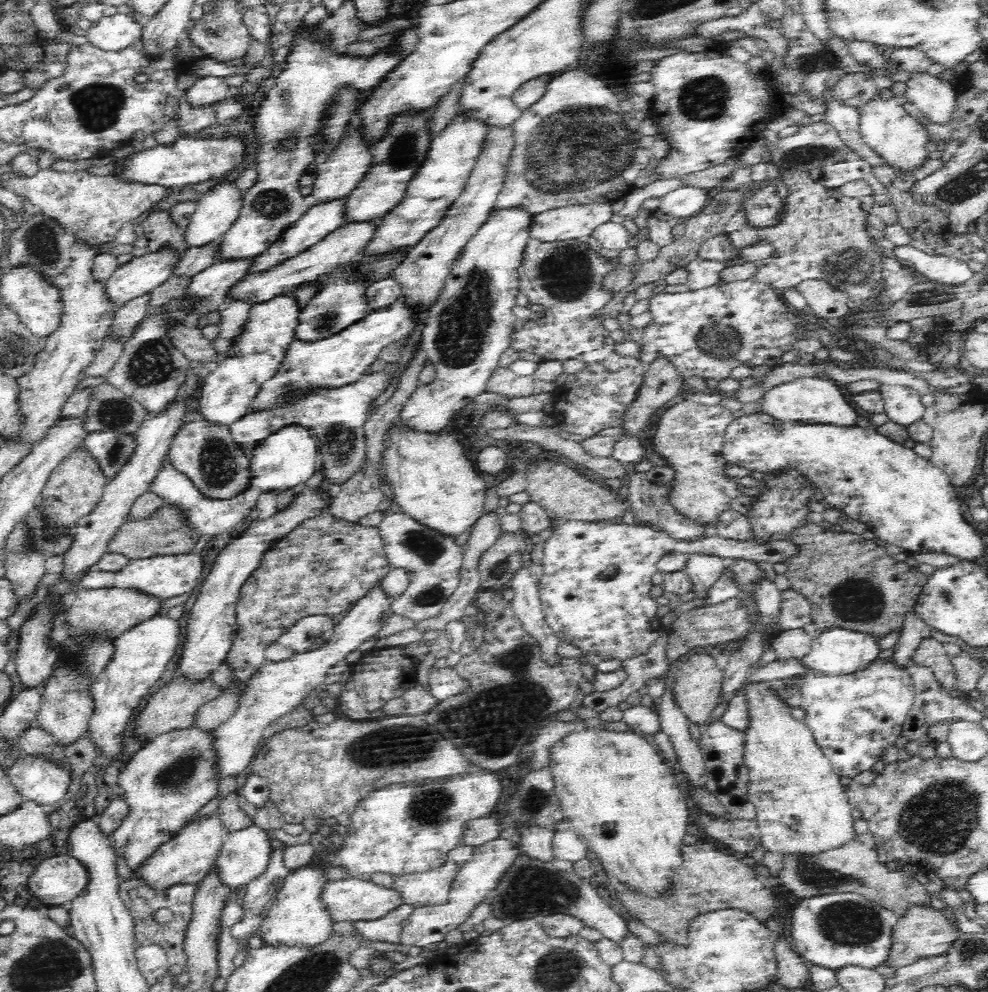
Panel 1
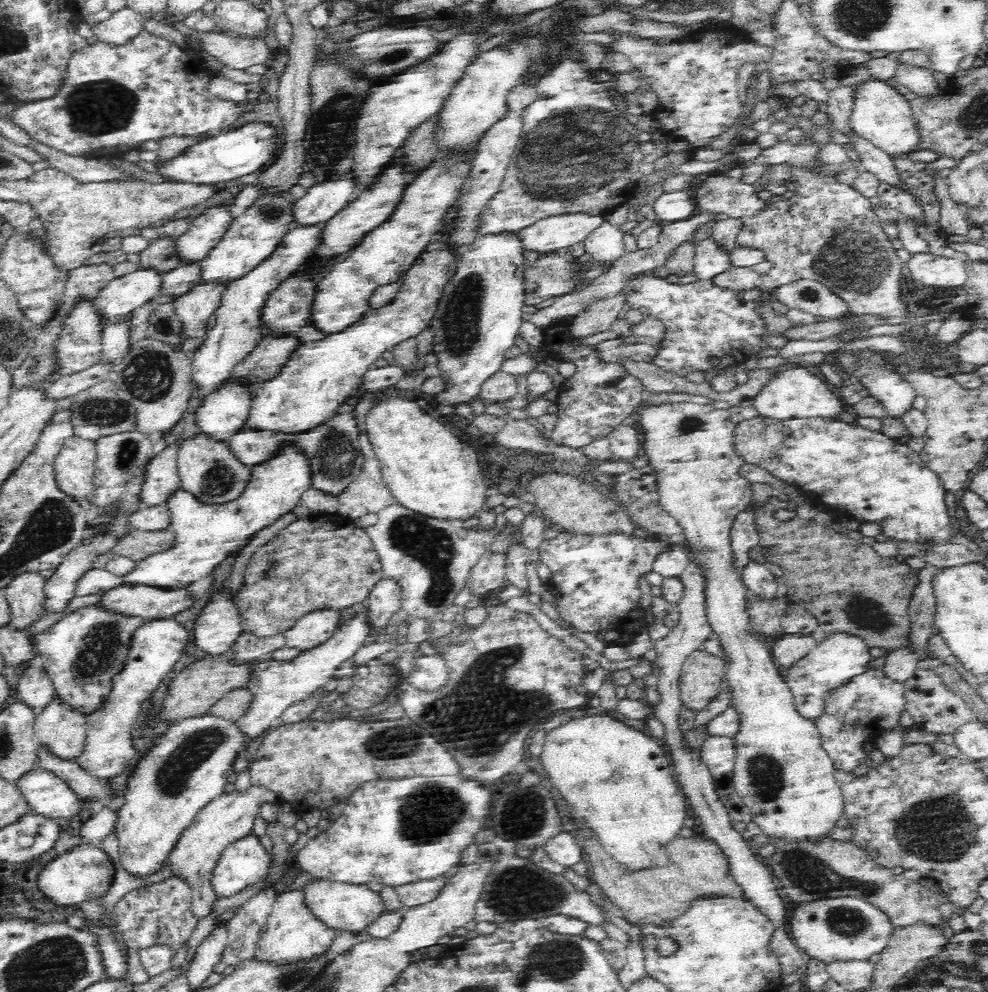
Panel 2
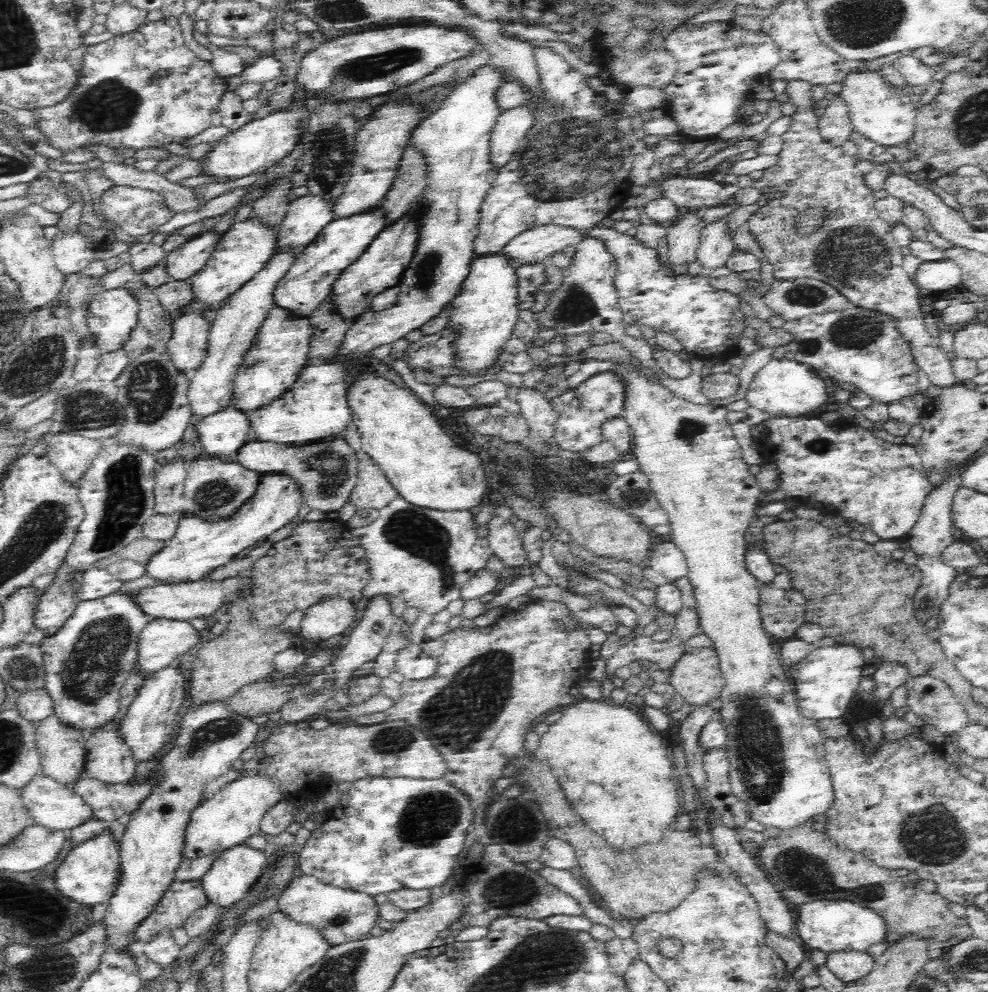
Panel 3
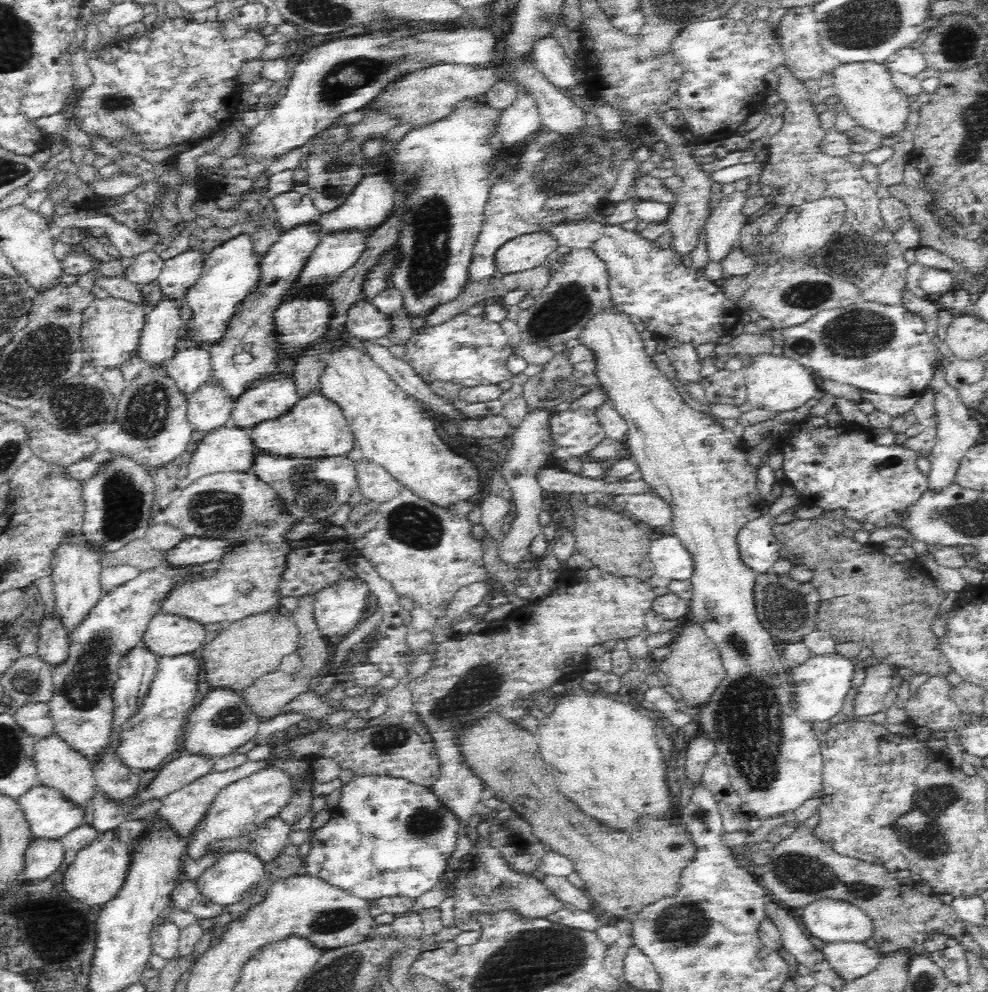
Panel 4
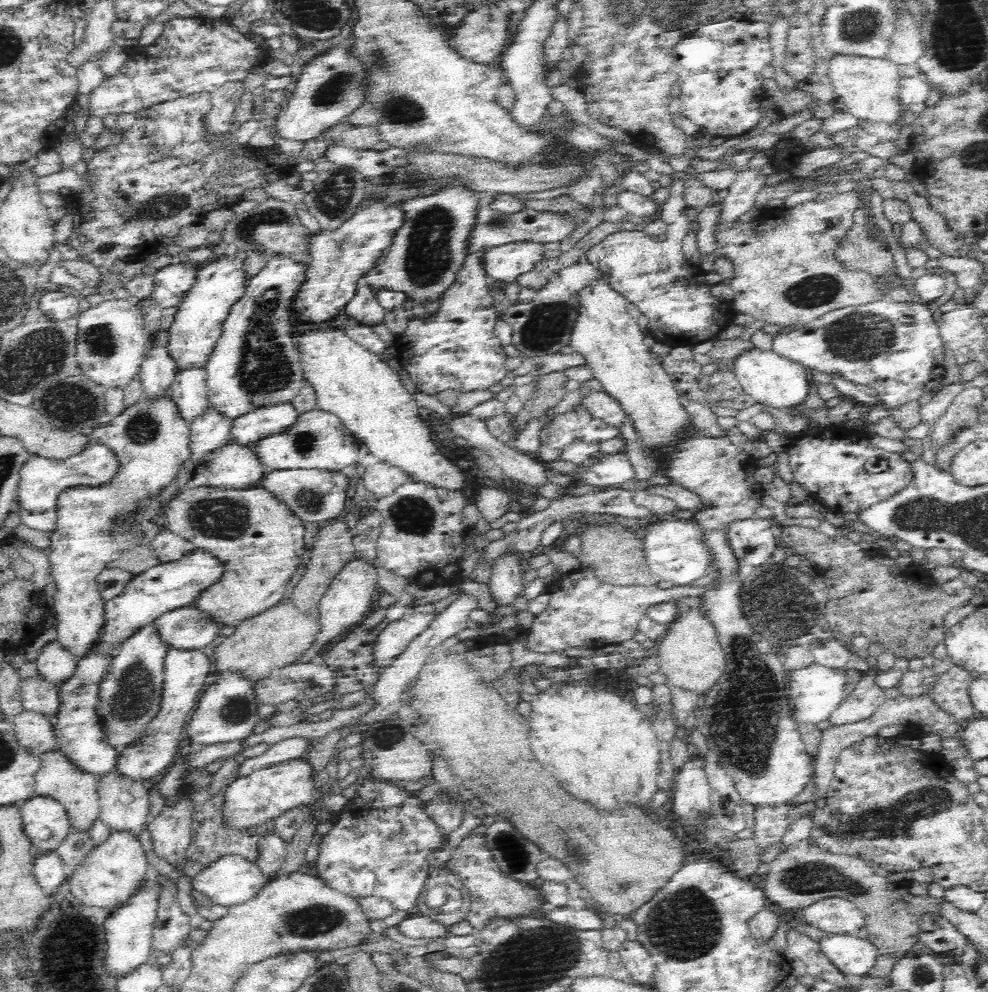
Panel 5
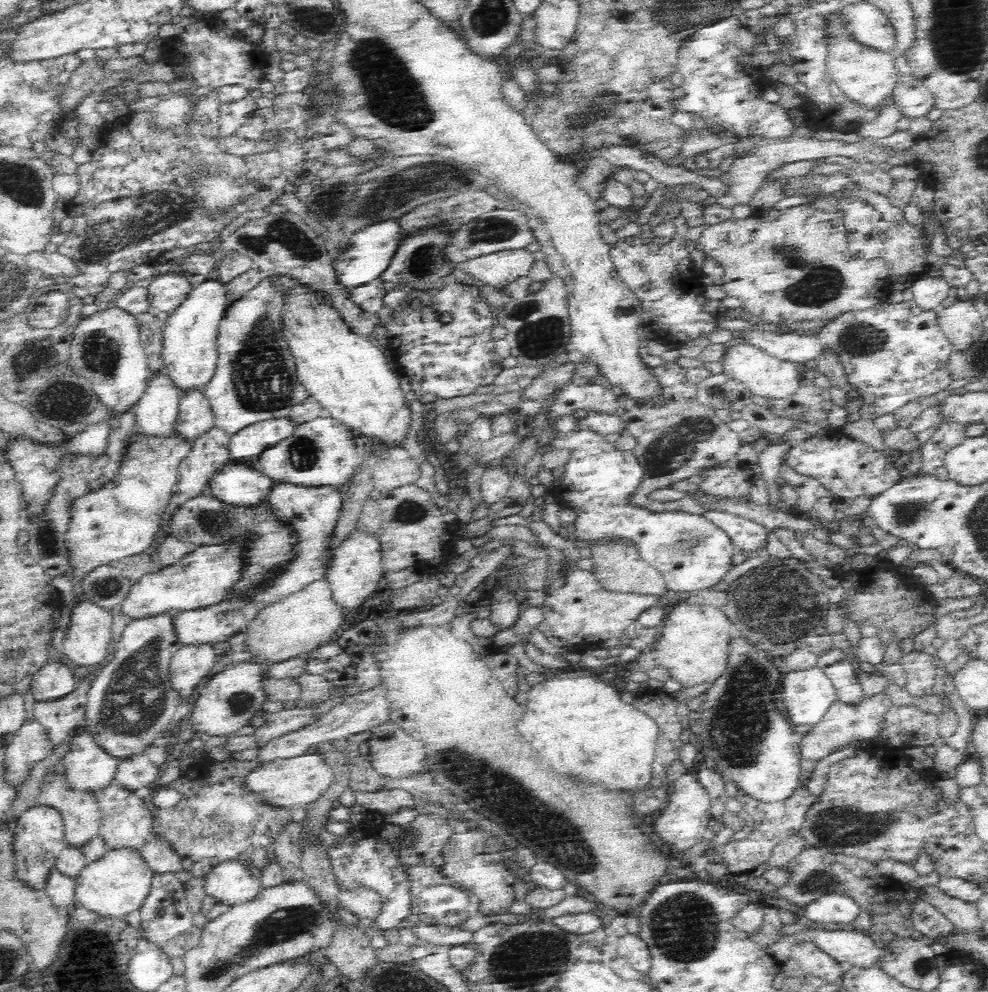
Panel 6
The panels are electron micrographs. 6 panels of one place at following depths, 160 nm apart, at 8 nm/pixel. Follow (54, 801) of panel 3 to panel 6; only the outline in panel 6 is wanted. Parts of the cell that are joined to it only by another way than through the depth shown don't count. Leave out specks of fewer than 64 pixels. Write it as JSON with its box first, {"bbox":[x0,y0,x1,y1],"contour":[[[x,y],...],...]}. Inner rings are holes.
{"bbox":[12,804,67,890],"contour":[[[37,804],[24,811],[17,819],[12,840],[14,854],[14,879],[32,890],[45,890],[58,856],[67,846],[64,841],[65,826],[61,814],[53,808]]]}

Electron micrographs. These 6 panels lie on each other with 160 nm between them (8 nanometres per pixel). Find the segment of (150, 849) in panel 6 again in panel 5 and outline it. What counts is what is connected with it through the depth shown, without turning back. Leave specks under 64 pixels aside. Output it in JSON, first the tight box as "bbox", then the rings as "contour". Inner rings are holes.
{"bbox":[148,794,191,869],"contour":[[[184,794],[178,804],[172,808],[164,806],[156,819],[148,824],[156,858],[168,862],[174,869],[182,868],[187,862],[191,816],[191,806]]]}

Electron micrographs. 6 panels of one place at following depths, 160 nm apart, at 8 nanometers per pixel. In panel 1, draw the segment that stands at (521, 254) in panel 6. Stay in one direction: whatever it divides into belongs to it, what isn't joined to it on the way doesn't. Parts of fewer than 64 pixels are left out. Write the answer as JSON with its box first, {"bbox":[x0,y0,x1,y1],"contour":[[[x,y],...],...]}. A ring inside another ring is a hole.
{"bbox":[529,203,616,242],"contour":[[[611,203],[587,204],[582,206],[564,206],[542,212],[532,217],[529,228],[529,238],[538,242],[564,242],[564,240],[585,240],[591,236],[601,224],[610,222],[616,217],[613,214]]]}

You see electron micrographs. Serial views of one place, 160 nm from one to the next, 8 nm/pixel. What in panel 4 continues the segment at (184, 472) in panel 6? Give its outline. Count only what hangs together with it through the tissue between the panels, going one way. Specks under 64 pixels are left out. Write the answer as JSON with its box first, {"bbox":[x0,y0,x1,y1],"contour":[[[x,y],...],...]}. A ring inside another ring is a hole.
{"bbox":[187,380,235,436],"contour":[[[210,380],[205,386],[202,386],[198,392],[188,399],[187,418],[194,432],[206,432],[207,436],[212,432],[220,431],[231,424],[232,410],[235,402],[222,393],[220,387],[214,385],[214,380]]]}

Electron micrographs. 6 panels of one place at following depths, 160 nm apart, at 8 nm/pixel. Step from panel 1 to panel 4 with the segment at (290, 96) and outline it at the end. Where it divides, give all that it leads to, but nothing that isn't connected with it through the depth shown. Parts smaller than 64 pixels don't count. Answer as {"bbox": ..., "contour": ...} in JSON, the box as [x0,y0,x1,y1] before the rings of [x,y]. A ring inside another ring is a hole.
{"bbox":[183,235,260,346],"contour":[[[238,235],[206,254],[200,278],[188,288],[185,304],[192,310],[192,318],[183,324],[183,340],[197,342],[202,346],[213,345],[219,341],[228,321],[240,304],[257,284],[260,258],[256,258],[250,236]]]}

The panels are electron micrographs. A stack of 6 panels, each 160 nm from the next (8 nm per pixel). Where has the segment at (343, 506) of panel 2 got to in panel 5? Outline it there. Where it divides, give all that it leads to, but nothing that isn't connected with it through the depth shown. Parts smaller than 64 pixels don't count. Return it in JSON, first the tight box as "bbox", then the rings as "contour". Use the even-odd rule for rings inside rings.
{"bbox":[362,460,412,499],"contour":[[[380,460],[364,469],[362,478],[364,486],[374,494],[376,499],[393,494],[400,485],[412,480],[408,471]]]}

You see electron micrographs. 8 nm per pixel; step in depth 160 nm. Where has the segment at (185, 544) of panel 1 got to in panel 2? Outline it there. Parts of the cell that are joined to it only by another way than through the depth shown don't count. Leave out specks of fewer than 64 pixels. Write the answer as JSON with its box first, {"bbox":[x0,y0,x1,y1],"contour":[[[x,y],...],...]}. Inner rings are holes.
{"bbox":[110,526,175,563],"contour":[[[171,526],[160,532],[133,529],[130,534],[122,536],[118,540],[118,544],[110,552],[138,563],[152,553],[168,550],[172,546],[174,538],[175,532]]]}

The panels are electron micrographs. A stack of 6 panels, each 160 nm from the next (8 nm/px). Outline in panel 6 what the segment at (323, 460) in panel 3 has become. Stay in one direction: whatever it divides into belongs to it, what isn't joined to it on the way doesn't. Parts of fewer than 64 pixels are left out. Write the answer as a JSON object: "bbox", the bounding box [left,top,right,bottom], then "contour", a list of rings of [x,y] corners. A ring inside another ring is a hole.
{"bbox":[174,482,343,645],"contour":[[[284,482],[273,485],[267,501],[269,510],[279,522],[291,528],[291,534],[295,538],[291,550],[295,555],[287,563],[280,565],[269,579],[258,583],[249,591],[230,595],[226,600],[206,608],[174,612],[174,629],[179,634],[181,645],[226,642],[236,634],[246,634],[248,624],[252,623],[266,606],[280,602],[283,598],[300,592],[312,581],[326,577],[332,557],[330,542],[343,508],[341,492],[327,487],[304,489]]]}

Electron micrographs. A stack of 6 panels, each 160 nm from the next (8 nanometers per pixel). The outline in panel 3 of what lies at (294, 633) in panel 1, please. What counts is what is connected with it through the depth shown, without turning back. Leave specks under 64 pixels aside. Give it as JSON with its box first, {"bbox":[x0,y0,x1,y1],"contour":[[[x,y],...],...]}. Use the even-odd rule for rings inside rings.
{"bbox":[300,595,356,642],"contour":[[[340,595],[324,597],[304,612],[300,634],[310,642],[326,641],[346,632],[354,620],[356,608],[352,599]]]}

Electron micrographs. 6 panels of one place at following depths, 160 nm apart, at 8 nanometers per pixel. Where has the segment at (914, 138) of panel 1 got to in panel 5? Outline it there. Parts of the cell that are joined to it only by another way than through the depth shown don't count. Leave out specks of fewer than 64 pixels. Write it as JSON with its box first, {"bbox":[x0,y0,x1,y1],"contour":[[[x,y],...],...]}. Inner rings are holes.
{"bbox":[826,53,903,123],"contour":[[[836,53],[829,60],[826,75],[831,79],[840,106],[846,113],[864,122],[894,123],[900,118],[900,110],[903,108],[898,98],[900,72],[898,66],[890,60],[876,58],[876,62],[868,62],[865,56]]]}

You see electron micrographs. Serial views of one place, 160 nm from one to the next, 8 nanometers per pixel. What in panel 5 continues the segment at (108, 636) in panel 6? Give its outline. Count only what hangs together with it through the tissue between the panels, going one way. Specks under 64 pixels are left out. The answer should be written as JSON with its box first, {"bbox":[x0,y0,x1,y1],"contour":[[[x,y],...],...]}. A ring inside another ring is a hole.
{"bbox":[47,397,191,659],"contour":[[[165,397],[158,403],[142,400],[138,405],[124,410],[108,427],[94,429],[88,435],[89,441],[102,443],[112,449],[119,462],[116,474],[104,485],[69,487],[60,494],[57,501],[56,528],[52,531],[47,550],[50,571],[56,583],[56,592],[52,599],[57,620],[56,642],[75,659],[86,658],[92,652],[92,648],[101,640],[102,628],[106,626],[105,602],[97,591],[95,578],[108,563],[118,560],[120,554],[142,542],[144,532],[141,525],[138,523],[126,527],[124,522],[138,522],[146,508],[142,504],[150,504],[152,500],[160,498],[160,492],[166,486],[174,484],[176,474],[191,455],[190,434],[191,428],[178,415],[176,404]]]}

